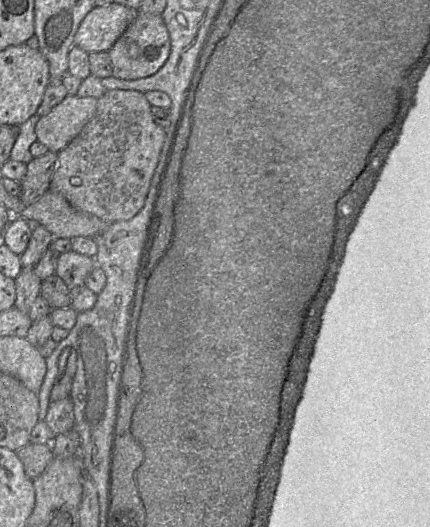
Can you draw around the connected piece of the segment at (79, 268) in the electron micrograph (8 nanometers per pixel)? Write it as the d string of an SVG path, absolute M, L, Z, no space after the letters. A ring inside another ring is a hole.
M69 251L59 255L55 273L71 290L85 285L87 276L95 266L95 258Z

